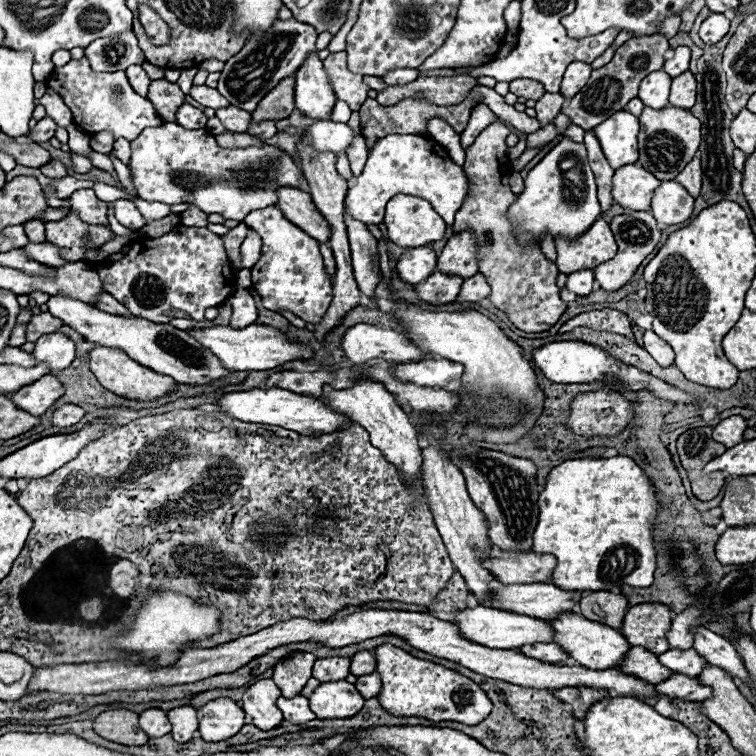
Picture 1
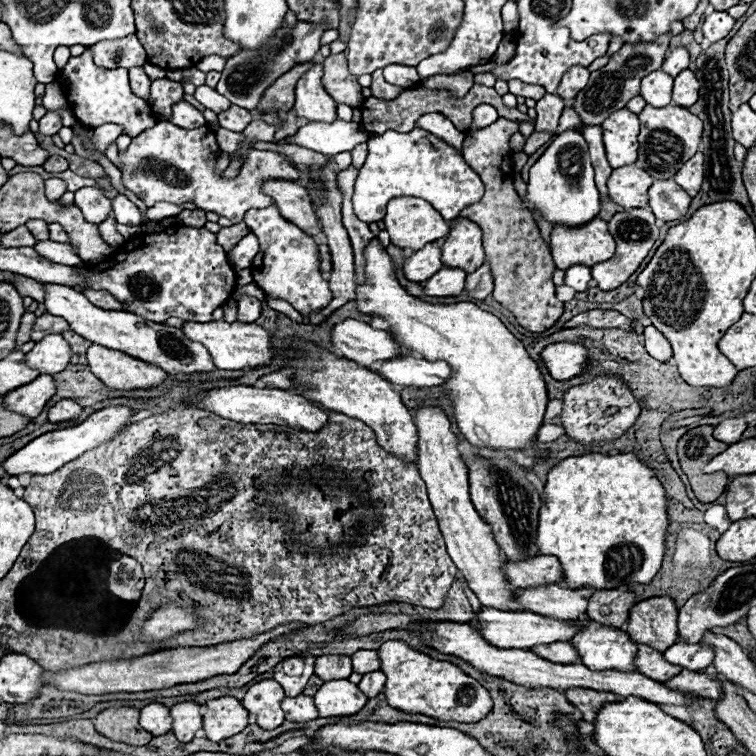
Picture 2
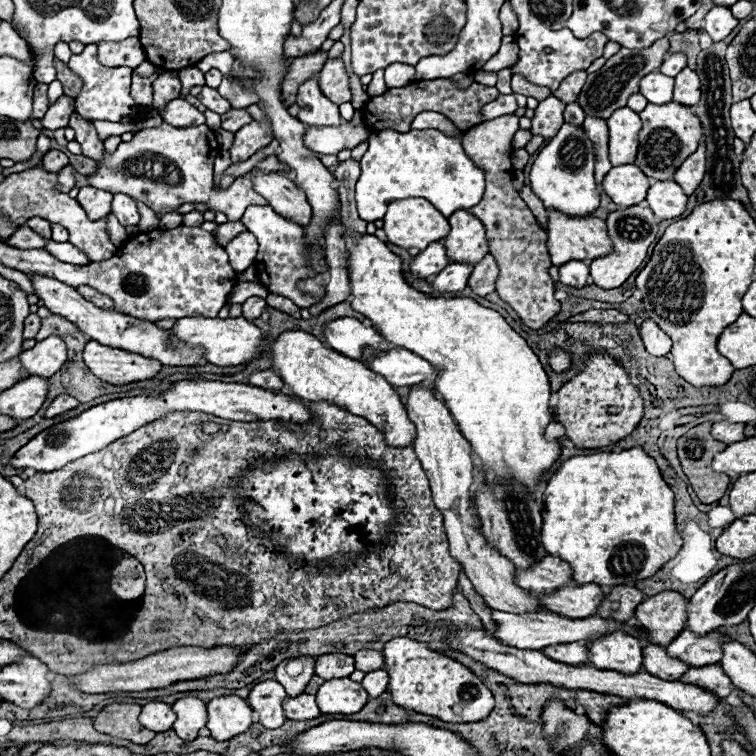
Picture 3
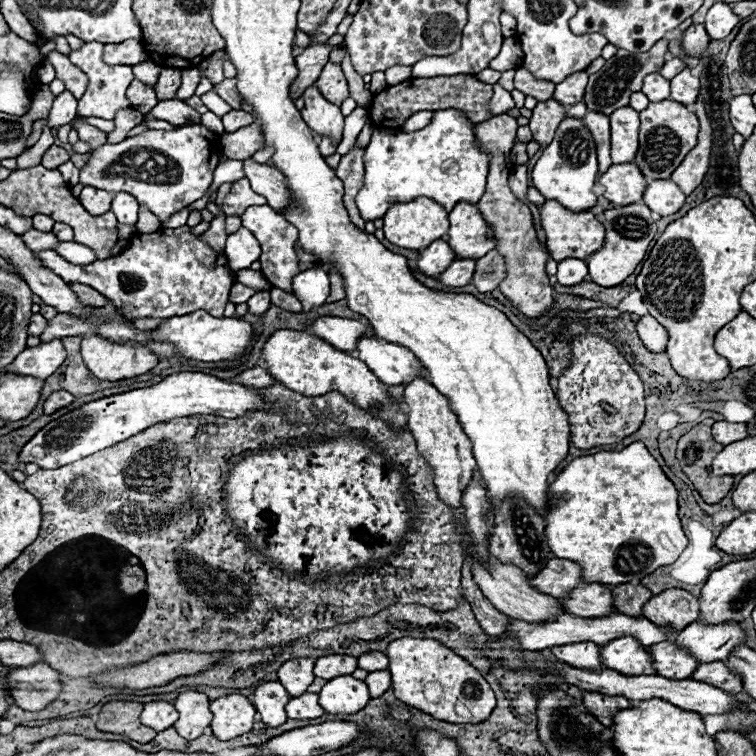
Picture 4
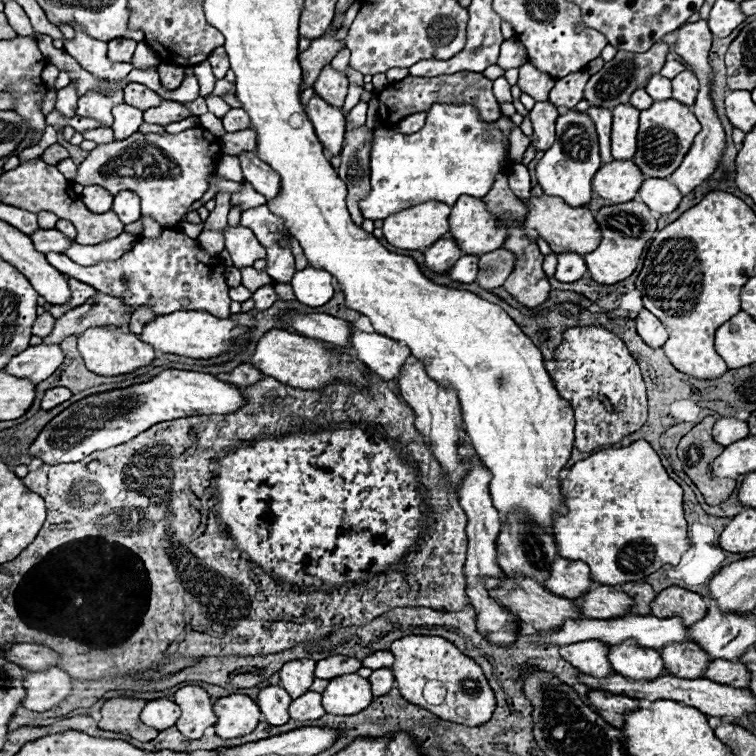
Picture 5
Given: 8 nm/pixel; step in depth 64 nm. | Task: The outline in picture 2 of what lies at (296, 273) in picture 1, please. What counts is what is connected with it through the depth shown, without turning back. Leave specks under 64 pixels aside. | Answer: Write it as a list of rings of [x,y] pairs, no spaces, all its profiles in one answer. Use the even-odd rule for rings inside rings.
[[[276,206],[252,208],[244,216],[248,228],[260,240],[260,254],[254,258],[252,276],[268,300],[286,300],[302,316],[310,316],[314,310],[322,310],[332,300],[328,282],[320,272],[320,254],[312,236],[302,232],[296,224],[284,220]]]

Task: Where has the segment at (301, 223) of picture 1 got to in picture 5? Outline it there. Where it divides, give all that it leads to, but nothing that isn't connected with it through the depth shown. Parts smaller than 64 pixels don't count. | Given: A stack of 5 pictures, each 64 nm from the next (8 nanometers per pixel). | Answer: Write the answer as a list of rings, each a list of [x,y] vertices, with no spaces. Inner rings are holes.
[[[244,152],[240,158],[244,180],[248,180],[256,192],[274,200],[280,194],[280,176],[266,162],[262,162],[254,152]]]

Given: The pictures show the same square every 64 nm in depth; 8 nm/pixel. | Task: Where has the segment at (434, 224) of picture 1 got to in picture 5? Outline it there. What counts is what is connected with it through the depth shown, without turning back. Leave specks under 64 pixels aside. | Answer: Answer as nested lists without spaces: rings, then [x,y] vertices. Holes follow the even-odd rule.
[[[422,202],[384,218],[384,238],[406,250],[420,250],[432,246],[448,232],[450,206],[442,202]]]

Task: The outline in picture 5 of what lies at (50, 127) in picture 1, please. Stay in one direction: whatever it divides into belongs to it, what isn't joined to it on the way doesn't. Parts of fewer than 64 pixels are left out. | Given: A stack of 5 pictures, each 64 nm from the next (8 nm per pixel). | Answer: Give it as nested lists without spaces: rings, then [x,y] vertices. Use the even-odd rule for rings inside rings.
[[[70,84],[62,90],[58,90],[58,100],[56,100],[56,110],[64,116],[64,118],[72,118],[76,116],[76,102],[78,102],[78,96],[76,96],[76,88]]]

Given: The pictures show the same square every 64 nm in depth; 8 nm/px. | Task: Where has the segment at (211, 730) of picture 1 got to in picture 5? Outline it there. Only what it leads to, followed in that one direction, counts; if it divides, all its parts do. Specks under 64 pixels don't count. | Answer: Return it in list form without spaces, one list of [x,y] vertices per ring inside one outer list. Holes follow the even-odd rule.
[[[230,694],[218,698],[214,702],[214,712],[218,718],[218,722],[214,724],[216,734],[224,740],[250,734],[260,722],[260,710],[256,702],[244,694]]]

